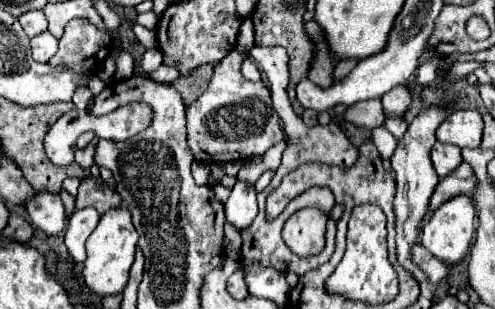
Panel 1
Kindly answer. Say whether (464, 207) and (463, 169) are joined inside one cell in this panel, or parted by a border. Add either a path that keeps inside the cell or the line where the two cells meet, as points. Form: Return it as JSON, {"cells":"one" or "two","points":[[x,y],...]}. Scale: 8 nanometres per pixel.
{"cells":"two","points":[[431,213],[433,211],[436,211],[443,203],[445,203],[445,201],[449,201],[449,199],[452,199],[457,195],[467,194],[473,196]]}

